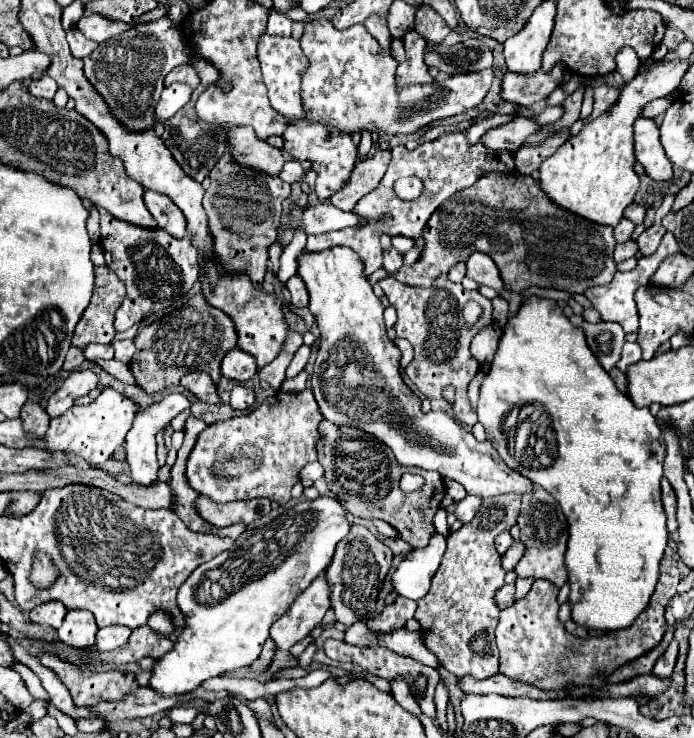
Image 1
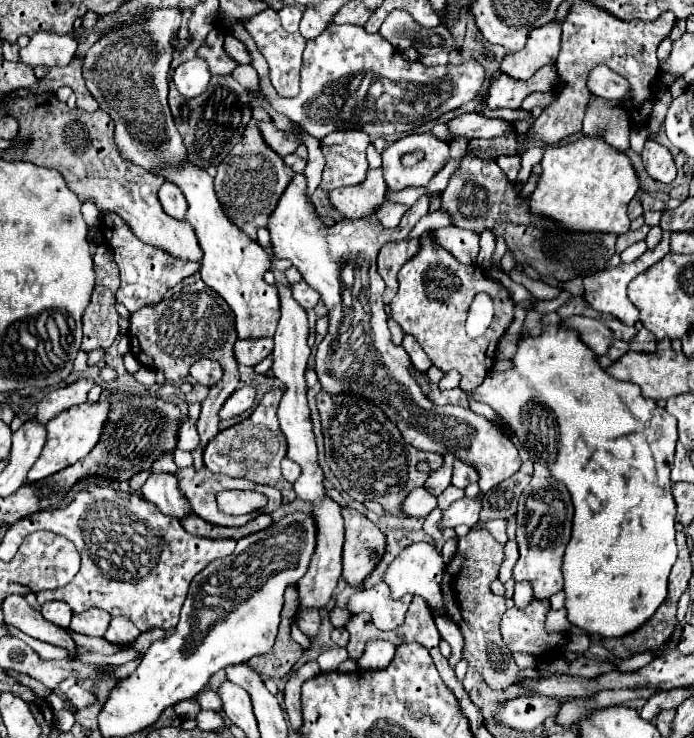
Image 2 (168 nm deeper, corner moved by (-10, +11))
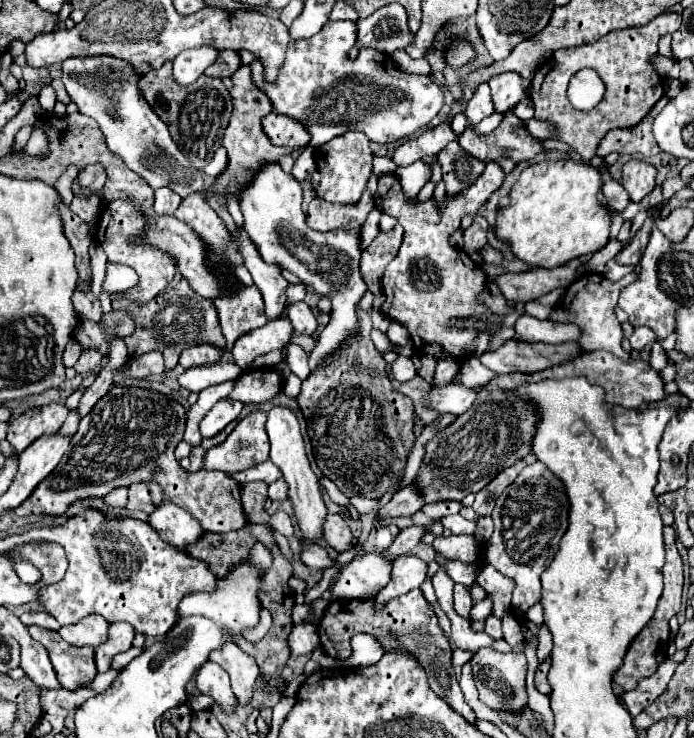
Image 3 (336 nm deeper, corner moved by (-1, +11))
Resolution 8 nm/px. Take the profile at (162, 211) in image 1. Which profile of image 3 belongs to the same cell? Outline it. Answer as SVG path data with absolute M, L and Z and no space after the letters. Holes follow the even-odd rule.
M162 187L156 189L156 203L154 203L154 211L158 215L172 215L178 205L180 205L182 197L178 193L174 193L170 187Z

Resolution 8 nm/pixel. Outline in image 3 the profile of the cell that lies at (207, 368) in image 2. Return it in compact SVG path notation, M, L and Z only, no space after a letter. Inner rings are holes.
M198 345L198 347L188 347L180 355L180 365L184 369L190 367L200 367L200 365L214 365L222 357L222 351L214 349L212 345Z

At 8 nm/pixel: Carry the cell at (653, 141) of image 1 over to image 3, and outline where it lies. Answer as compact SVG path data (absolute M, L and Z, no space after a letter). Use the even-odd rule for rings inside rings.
M628 161L622 167L624 189L630 193L632 201L646 197L656 185L656 167L646 161Z

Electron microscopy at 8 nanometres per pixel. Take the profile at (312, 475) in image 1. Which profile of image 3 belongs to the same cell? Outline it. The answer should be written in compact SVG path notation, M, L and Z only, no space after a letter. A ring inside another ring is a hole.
M264 461L248 471L242 471L242 473L234 473L232 475L234 479L238 479L240 483L246 483L246 481L264 481L264 483L272 483L276 479L282 477L280 469L272 463L272 461Z

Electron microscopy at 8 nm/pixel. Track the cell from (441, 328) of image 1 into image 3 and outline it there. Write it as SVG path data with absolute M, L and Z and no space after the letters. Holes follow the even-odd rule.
M488 163L486 171L472 187L462 190L458 195L446 196L446 201L440 207L432 198L424 202L413 201L416 198L405 198L400 181L394 175L382 175L378 179L378 193L384 199L384 213L394 215L404 227L402 247L398 255L388 263L382 277L386 299L380 311L388 319L398 321L408 329L416 351L436 361L454 359L456 363L462 363L470 355L468 345L474 343L474 339L480 335L480 329L476 327L448 327L450 323L462 321L466 317L496 315L478 299L486 289L488 277L484 269L474 263L464 249L452 247L448 243L448 235L460 227L464 215L478 213L488 197L502 187L504 177L506 173L498 163Z

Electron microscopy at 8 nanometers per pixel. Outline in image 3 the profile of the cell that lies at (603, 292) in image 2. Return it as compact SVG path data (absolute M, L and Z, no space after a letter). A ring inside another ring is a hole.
M630 271L620 281L610 281L608 277L604 277L600 273L586 273L586 275L582 275L578 281L574 281L566 289L566 297L564 297L560 309L554 309L550 319L552 321L560 321L560 323L574 323L574 325L578 325L584 331L582 339L580 339L580 345L582 345L584 351L604 349L604 351L610 351L610 353L622 357L622 359L628 359L628 353L624 353L624 349L620 347L622 323L616 319L614 307L616 307L620 289L630 285L630 283L634 283L636 279L638 279L636 271Z

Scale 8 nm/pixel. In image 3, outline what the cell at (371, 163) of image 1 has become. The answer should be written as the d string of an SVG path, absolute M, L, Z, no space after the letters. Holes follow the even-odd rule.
M364 189L358 205L334 205L320 197L314 197L308 207L308 225L318 231L330 229L354 229L362 227L368 213L374 209L374 197L370 189Z

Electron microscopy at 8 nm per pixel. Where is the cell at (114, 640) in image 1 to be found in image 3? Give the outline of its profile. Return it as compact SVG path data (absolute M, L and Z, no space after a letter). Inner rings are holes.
M110 623L108 639L96 649L96 667L98 671L108 671L110 661L116 653L128 651L134 641L134 629L128 623Z

